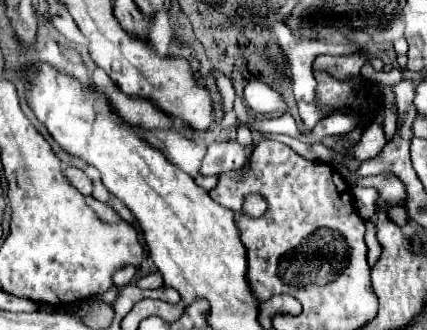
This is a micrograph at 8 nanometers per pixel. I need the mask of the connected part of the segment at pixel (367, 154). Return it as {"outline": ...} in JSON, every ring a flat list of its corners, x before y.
{"outline":[[376,122,366,126,366,132,362,134,360,142,356,142,350,150,348,156,358,158,358,160,370,160,382,152,382,148,388,144,388,138,384,134,384,128]]}

